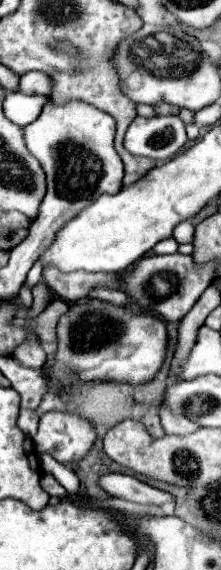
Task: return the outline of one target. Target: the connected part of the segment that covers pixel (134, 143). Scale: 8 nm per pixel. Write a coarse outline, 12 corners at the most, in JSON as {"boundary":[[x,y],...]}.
{"boundary":[[136,116],[134,156],[170,160],[186,144],[178,116]]}

